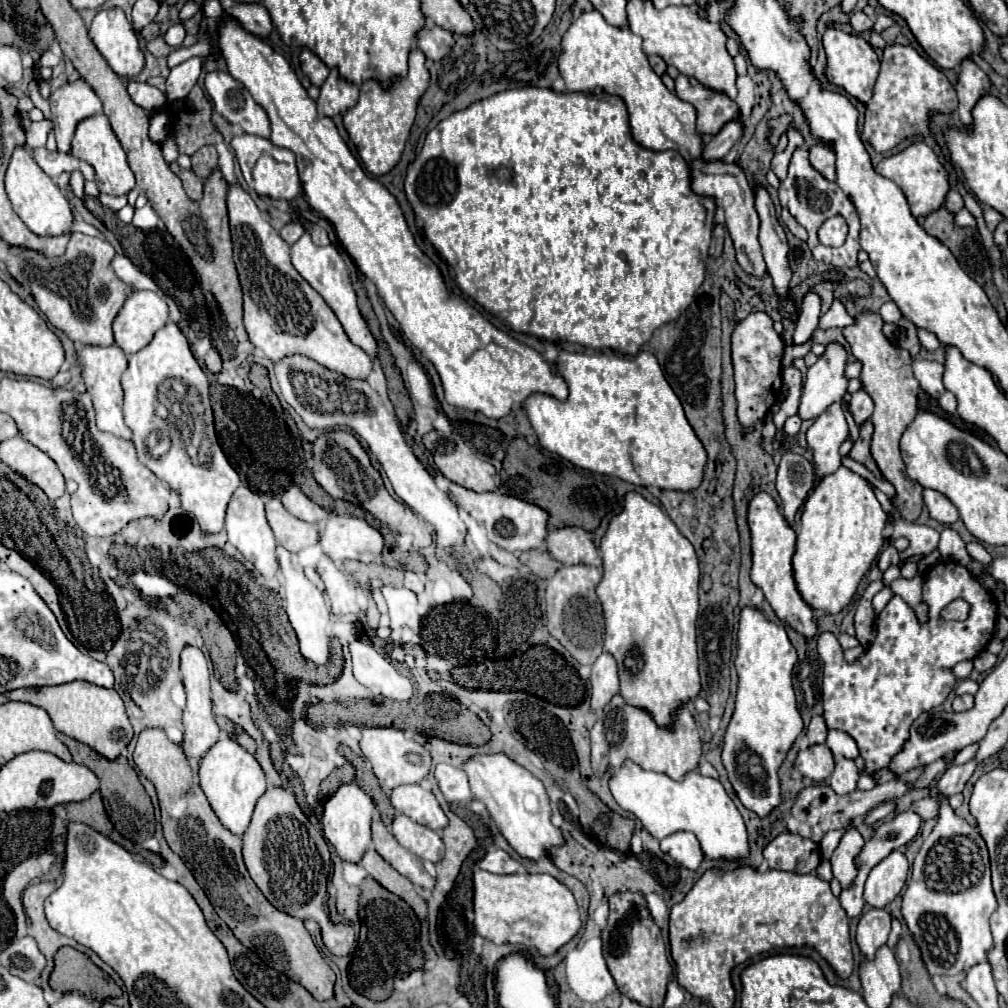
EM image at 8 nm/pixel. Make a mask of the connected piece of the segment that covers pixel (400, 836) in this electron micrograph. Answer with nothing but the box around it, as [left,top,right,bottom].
[391,814,443,864]

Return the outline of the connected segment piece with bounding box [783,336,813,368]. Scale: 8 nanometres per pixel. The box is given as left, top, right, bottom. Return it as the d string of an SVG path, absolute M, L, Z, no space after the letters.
M813 336L805 344L789 344L789 346L785 346L785 352L783 352L783 368L791 366L797 358L803 358L811 350L811 344L813 344Z

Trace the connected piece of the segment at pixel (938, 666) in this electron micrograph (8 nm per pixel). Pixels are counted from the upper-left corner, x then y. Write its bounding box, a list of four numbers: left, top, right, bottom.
[817,562,997,776]

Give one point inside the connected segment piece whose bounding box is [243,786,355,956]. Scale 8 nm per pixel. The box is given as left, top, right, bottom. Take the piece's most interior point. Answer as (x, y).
(287, 858)

